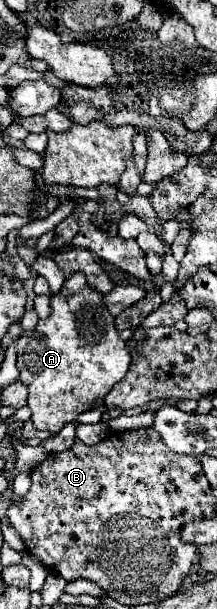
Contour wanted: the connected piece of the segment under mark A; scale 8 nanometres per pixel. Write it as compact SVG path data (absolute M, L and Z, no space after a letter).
M76 272L64 282L62 290L52 296L52 314L38 322L32 336L18 338L16 368L20 370L20 382L28 388L28 408L32 410L30 420L34 422L34 428L58 434L68 422L78 424L78 414L86 412L98 398L104 398L110 388L126 376L130 360L126 342L114 328L114 316L106 312L102 304L102 294L90 290L82 272Z

